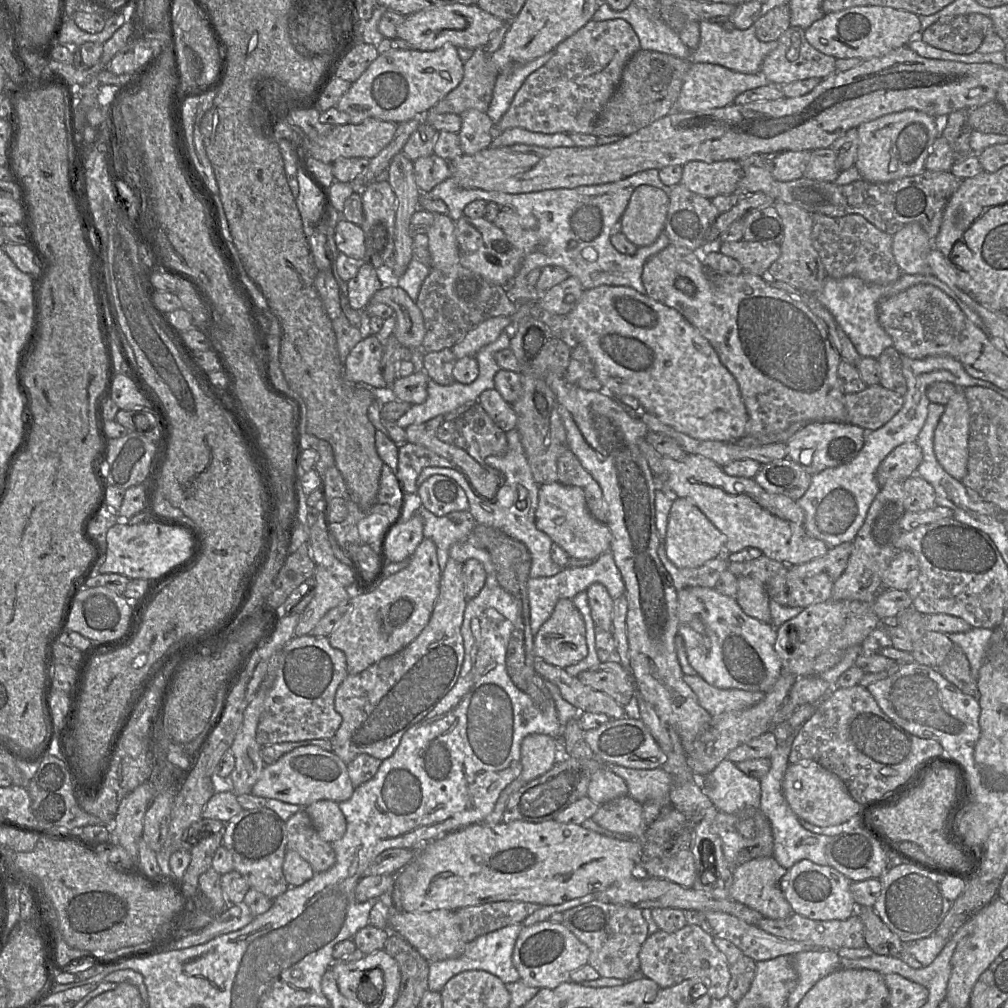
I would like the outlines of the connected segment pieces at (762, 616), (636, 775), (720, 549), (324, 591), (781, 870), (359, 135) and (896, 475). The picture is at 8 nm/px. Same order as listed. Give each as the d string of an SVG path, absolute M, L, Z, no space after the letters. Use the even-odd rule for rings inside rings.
M737 577L736 600L742 610L750 617L771 624L770 597L765 585L752 577Z
M606 765L623 778L628 786L628 795L641 804L670 801L673 778L663 767L633 769L618 765Z
M674 497L663 542L667 557L678 568L700 567L725 552L725 536L690 499L682 497Z
M316 565L313 578L316 581L315 593L310 603L300 614L299 622L295 628L295 636L311 634L316 624L330 609L352 597L350 588L342 585L329 570L321 565Z
M774 856L759 857L742 863L733 868L730 897L758 911L765 918L787 918L794 913L783 892L784 877L787 871L788 869L781 866Z
M368 118L360 124L333 125L328 134L318 138L306 139L305 154L328 164L331 164L338 158L357 157L372 159L391 142L396 129L397 123L375 118Z
M916 441L896 447L877 468L876 479L879 486L882 488L887 483L904 481L916 475L922 459L922 450Z

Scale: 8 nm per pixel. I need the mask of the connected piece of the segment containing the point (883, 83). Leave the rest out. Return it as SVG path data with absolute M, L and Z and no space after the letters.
M904 45L889 53L864 60L863 63L845 72L835 72L823 79L810 93L796 98L781 98L774 101L751 102L744 105L730 104L723 108L699 112L673 111L638 132L618 142L594 147L544 148L534 145L514 144L488 147L476 154L462 154L449 161L451 176L459 187L518 194L548 189L573 189L616 182L638 172L667 166L685 165L691 161L714 163L737 161L753 154L781 151L812 151L830 148L848 130L884 115L913 109L942 122L957 110L971 110L995 101L1000 84L1007 74L1007 66L991 63L972 63L924 58Z

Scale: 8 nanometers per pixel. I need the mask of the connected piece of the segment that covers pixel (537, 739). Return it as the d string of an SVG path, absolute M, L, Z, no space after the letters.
M545 734L526 736L521 744L522 772L501 792L493 811L483 823L486 825L501 823L509 797L530 781L548 772L558 762L560 748L559 738Z

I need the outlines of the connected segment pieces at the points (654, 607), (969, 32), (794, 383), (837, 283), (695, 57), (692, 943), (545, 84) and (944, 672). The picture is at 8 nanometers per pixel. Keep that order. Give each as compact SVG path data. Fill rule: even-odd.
M548 373L545 380L556 395L569 449L600 485L608 509L607 526L612 533L610 552L621 572L628 601L626 627L630 673L635 682L636 695L649 703L662 721L674 728L685 753L691 753L695 739L710 724L712 716L700 706L696 694L684 681L684 673L677 657L675 637L679 625L678 591L658 556L661 540L656 526L655 477L638 447L638 440L646 437L649 428L643 421L627 413L618 401L604 390L585 390L568 383L564 376L552 373Z
M965 15L940 18L917 37L934 48L963 55L977 51L984 39L972 28Z
M669 244L659 253L650 257L644 264L642 272L642 283L646 290L646 295L650 298L665 304L677 310L698 332L705 337L712 347L717 352L722 364L735 377L744 401L747 413L748 422L746 424L746 436L764 436L774 434L787 429L790 425L798 421L813 422L845 422L846 421L846 407L844 402L844 391L840 378L838 376L838 366L842 360L825 323L817 317L812 310L800 299L790 295L784 290L770 285L765 276L757 276L748 272L742 272L738 275L728 275L715 271L709 266L704 265L702 257L696 251L687 248L679 247L674 244ZM679 277L686 277L690 279L695 287L694 295L687 295L675 287L675 281Z
M902 273L897 281L888 285L867 283L856 276L846 276L843 278L832 278L827 276L823 282L822 288L814 294L820 303L832 314L838 325L849 337L860 356L878 359L886 348L893 345L891 337L885 332L878 321L879 303L917 284L931 284L942 290L957 304L968 320L977 327L985 329L981 318L963 303L945 283L933 275L910 275Z
M700 22L700 41L698 47L690 51L691 63L710 63L744 74L757 74L766 56L776 49L778 41L762 42L756 36L754 26L747 30L726 31L721 24Z
M689 924L673 933L657 930L649 935L640 951L640 971L661 989L684 980L697 980L705 986L711 999L727 996L731 979L728 961L715 946L713 937L701 926Z
M590 20L558 44L554 56L527 77L495 130L502 133L518 127L544 134L593 134L596 120L619 85L625 65L639 50L639 38L625 20Z
M954 645L936 670L964 694L978 699L977 680L972 677L969 661L958 646Z

